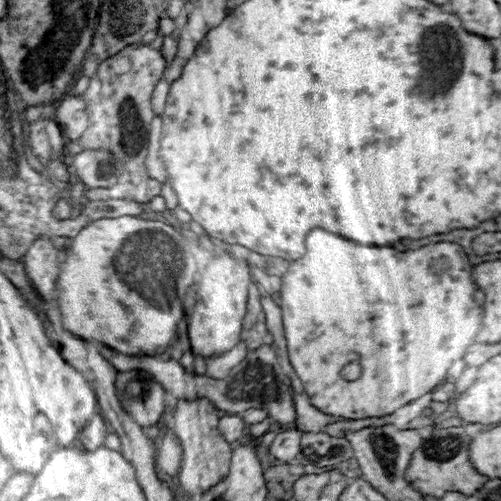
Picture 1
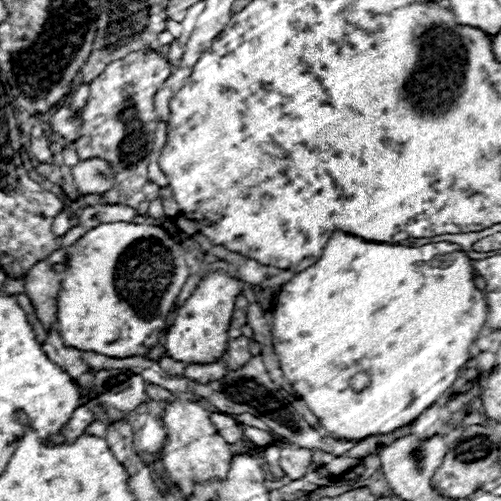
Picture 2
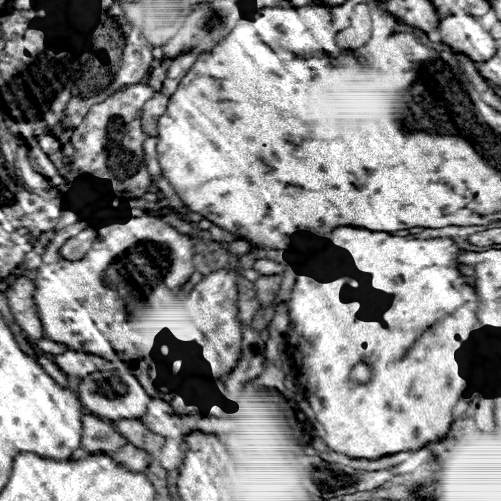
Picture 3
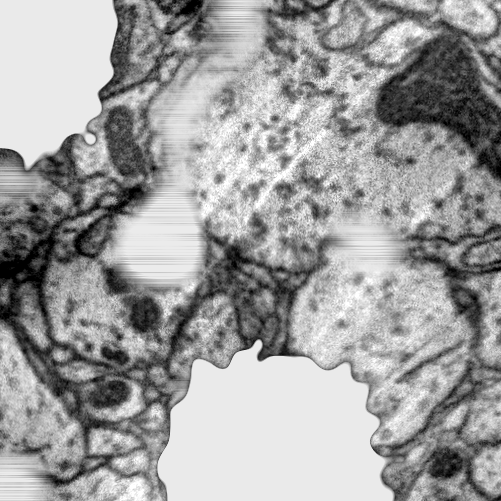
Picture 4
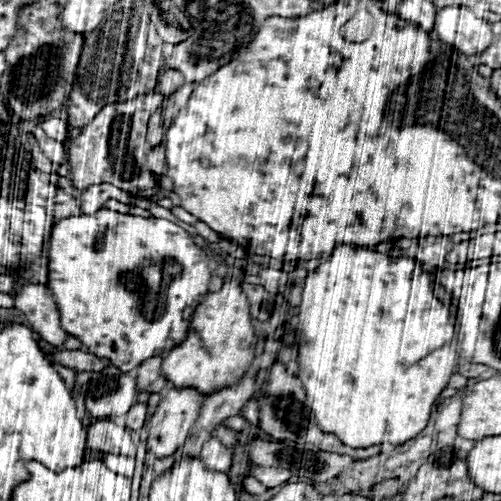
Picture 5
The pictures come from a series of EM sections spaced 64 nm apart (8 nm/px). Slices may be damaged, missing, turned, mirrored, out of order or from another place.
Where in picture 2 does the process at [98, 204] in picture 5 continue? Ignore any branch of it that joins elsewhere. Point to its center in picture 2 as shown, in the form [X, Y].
[93, 177]

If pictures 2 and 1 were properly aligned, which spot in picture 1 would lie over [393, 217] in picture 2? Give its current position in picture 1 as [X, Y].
[377, 212]

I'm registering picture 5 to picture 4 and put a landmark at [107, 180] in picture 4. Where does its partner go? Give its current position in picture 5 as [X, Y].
[107, 185]

